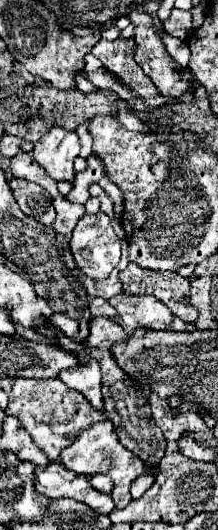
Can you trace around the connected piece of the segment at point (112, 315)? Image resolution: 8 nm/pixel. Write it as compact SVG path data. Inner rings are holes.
M92 298L90 300L90 314L92 314L92 320L98 318L98 316L104 316L104 318L120 322L120 316L118 316L116 308L110 306L110 302L104 300L104 298Z

